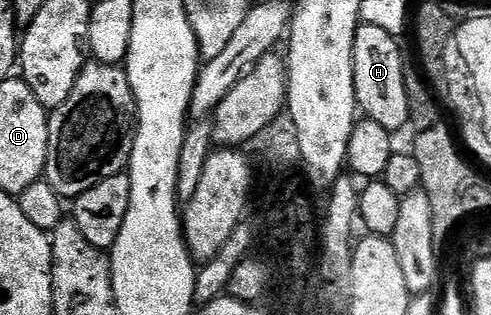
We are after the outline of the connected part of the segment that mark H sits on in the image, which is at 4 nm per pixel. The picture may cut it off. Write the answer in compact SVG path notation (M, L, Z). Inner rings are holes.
M361 24L354 35L352 66L354 67L354 91L359 112L367 120L382 123L390 131L397 131L410 121L410 103L406 95L404 67L406 58L400 50L401 42L382 31L382 27Z

